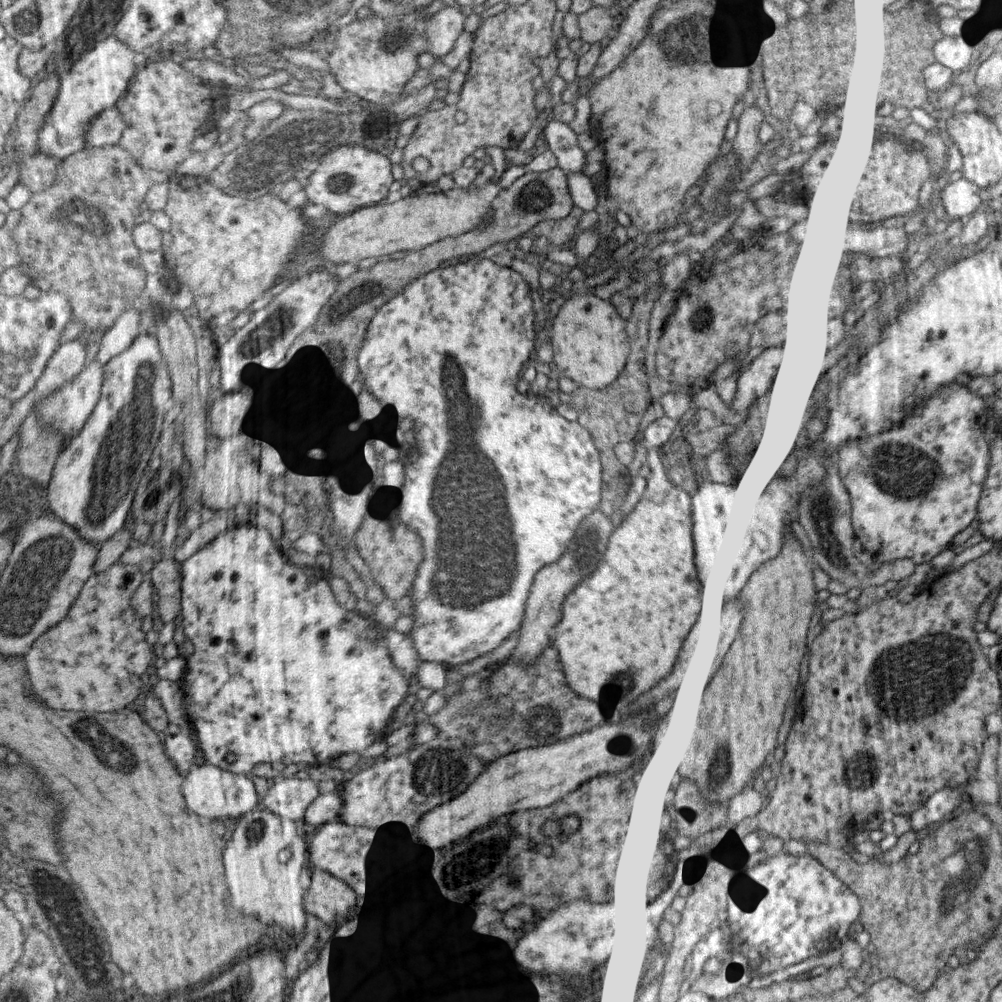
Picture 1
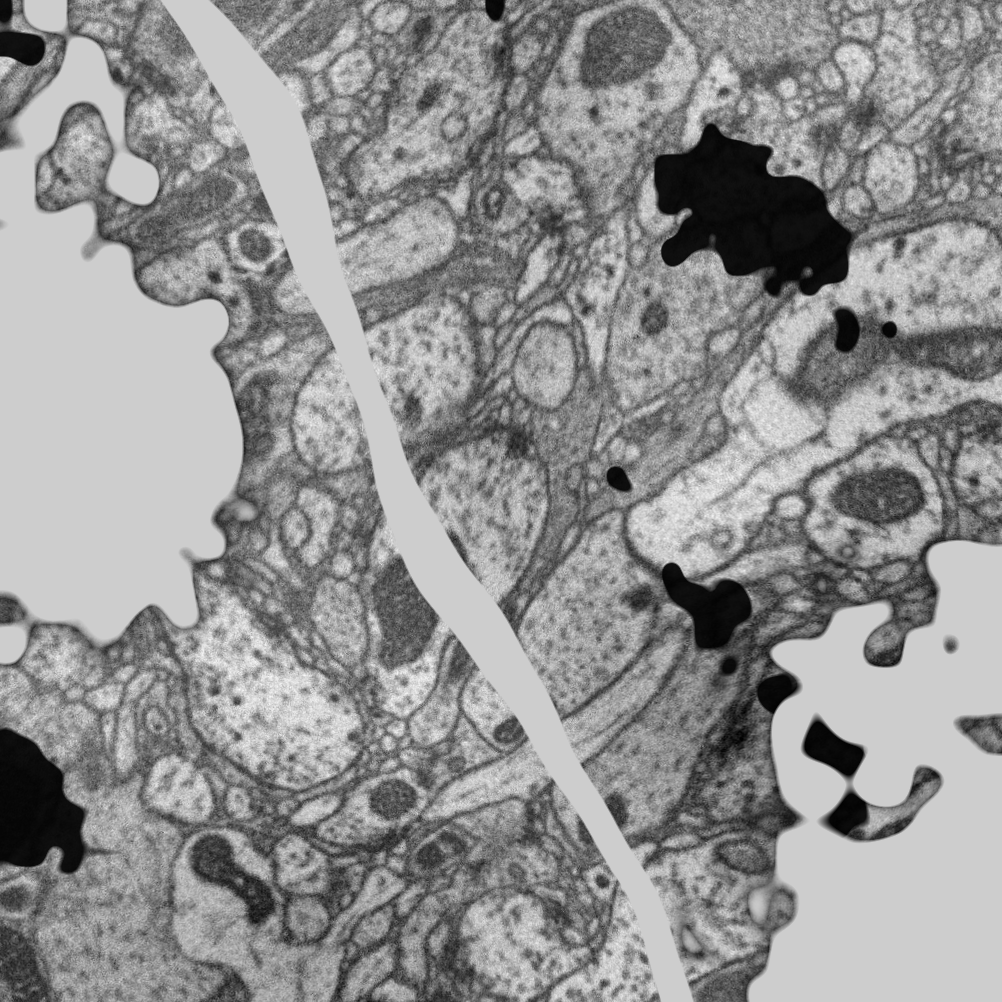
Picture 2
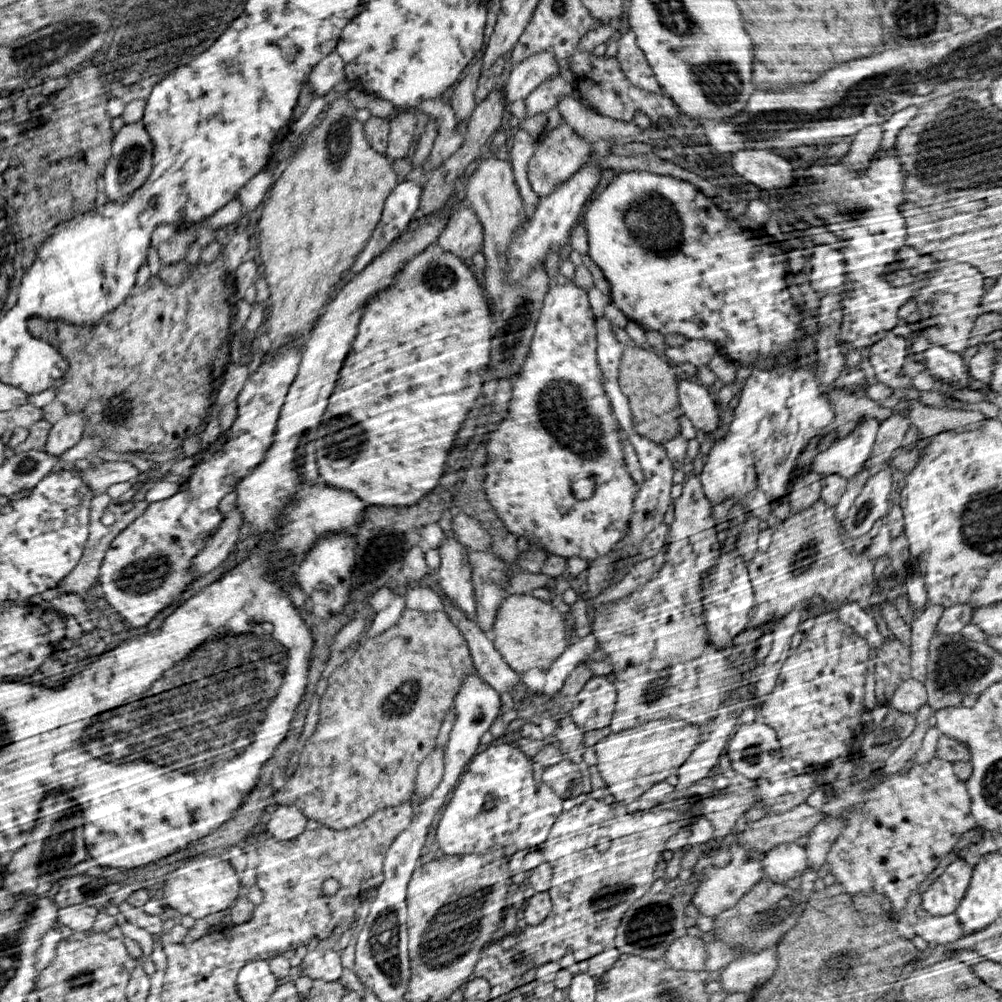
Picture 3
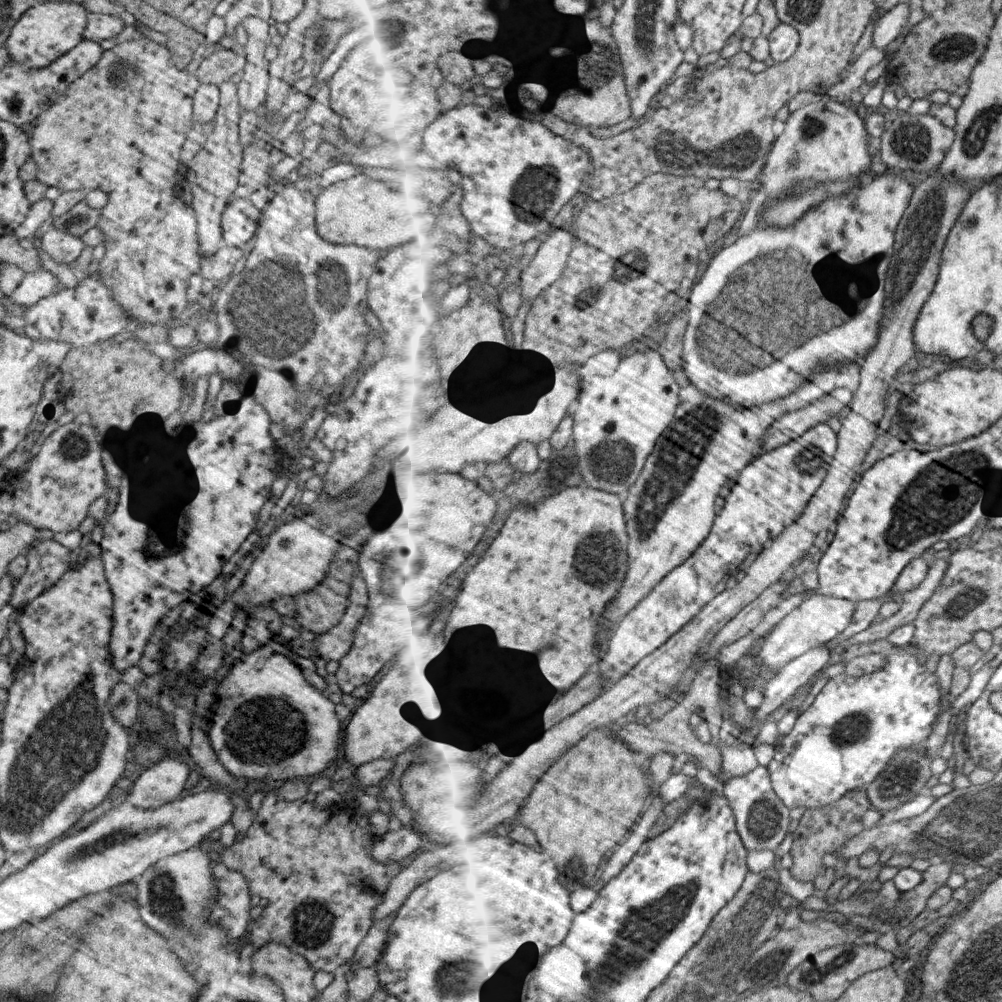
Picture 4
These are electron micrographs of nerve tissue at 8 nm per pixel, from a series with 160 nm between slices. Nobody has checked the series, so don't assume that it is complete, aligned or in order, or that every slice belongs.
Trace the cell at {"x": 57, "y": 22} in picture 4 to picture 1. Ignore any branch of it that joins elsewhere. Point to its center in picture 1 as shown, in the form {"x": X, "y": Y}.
{"x": 99, "y": 81}

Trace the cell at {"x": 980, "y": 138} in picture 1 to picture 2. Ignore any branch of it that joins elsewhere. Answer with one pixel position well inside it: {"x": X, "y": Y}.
{"x": 889, "y": 176}

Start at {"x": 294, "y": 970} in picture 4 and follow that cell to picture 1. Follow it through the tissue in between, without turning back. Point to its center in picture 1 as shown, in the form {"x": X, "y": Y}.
{"x": 329, "y": 897}

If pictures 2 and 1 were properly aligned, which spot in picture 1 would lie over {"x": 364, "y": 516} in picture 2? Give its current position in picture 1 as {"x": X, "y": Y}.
{"x": 418, "y": 430}

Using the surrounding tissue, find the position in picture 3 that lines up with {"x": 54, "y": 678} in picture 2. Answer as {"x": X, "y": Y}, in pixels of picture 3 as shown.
{"x": 940, "y": 262}

